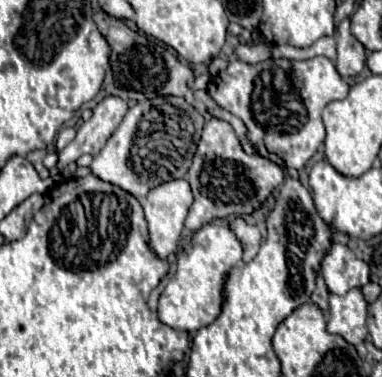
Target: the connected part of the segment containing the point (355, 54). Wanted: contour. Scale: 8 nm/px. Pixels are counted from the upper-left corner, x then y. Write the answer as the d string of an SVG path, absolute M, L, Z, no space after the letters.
M345 18L345 22L337 26L335 40L337 40L337 60L335 60L337 72L343 78L355 78L365 68L365 48L351 34L349 18Z

